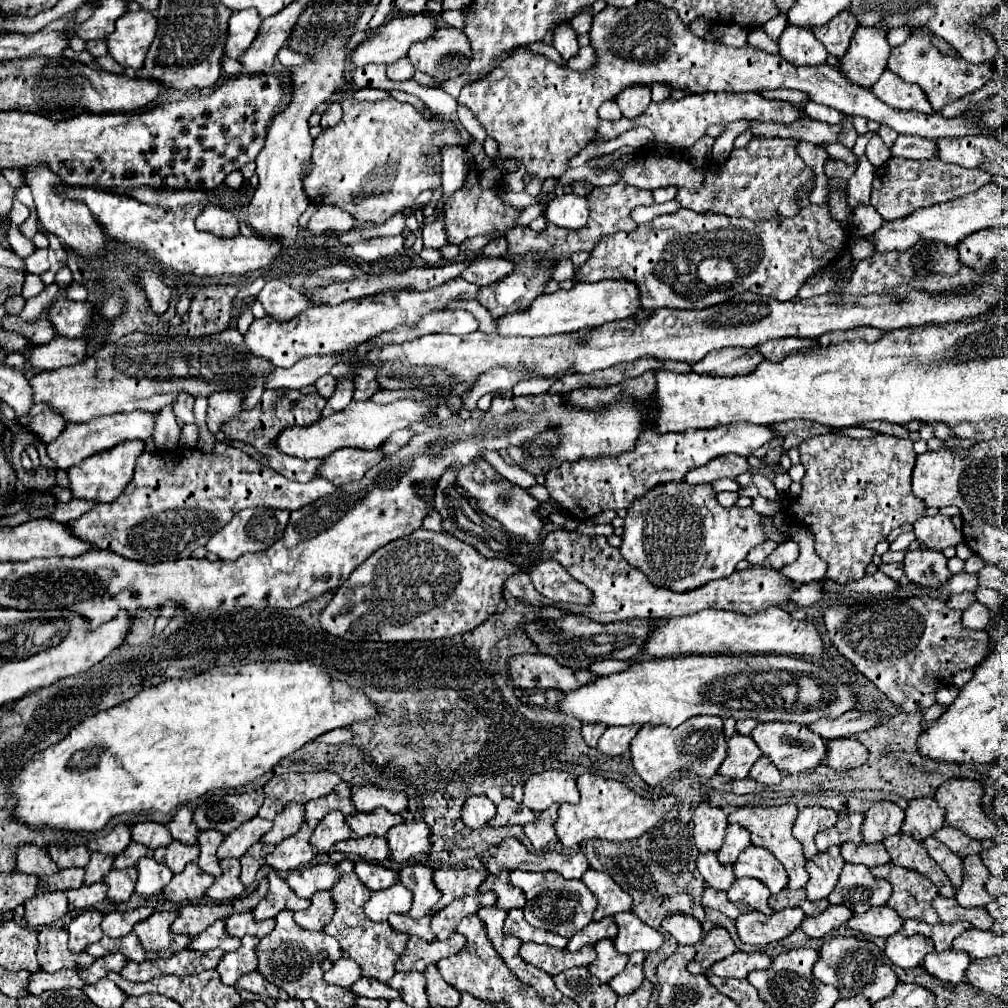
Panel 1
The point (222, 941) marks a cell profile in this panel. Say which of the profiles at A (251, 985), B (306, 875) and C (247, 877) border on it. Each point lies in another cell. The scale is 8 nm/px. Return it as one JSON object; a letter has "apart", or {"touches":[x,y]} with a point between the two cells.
{"A":"apart","B":"apart","C":"apart"}

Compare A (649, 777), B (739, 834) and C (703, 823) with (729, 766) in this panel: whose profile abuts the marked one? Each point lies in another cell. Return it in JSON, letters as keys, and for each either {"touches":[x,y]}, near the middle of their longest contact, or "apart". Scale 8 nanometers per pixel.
{"A":{"touches":[725,756]},"B":"apart","C":"apart"}

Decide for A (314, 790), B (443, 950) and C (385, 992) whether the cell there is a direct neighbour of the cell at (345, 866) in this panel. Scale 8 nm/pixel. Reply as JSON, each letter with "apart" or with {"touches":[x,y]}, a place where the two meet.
{"A":"apart","B":{"touches":[400,955]},"C":{"touches":[375,979]}}

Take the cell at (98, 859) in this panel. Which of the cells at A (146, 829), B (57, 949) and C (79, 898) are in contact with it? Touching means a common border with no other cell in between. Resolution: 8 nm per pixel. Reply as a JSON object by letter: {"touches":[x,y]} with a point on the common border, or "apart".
{"A":"apart","B":"apart","C":{"touches":[93,883]}}

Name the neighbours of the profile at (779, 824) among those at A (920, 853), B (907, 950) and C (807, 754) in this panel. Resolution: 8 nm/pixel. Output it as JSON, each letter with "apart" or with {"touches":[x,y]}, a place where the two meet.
{"A":"apart","B":"apart","C":"apart"}

